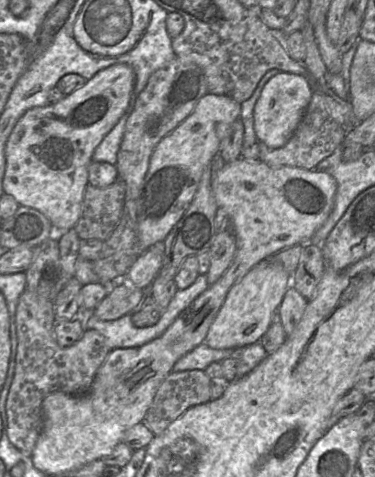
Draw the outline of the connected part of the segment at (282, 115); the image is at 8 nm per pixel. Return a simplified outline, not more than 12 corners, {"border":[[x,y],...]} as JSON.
{"border":[[280,72],[254,108],[258,141],[283,147],[313,95],[310,80]]}

